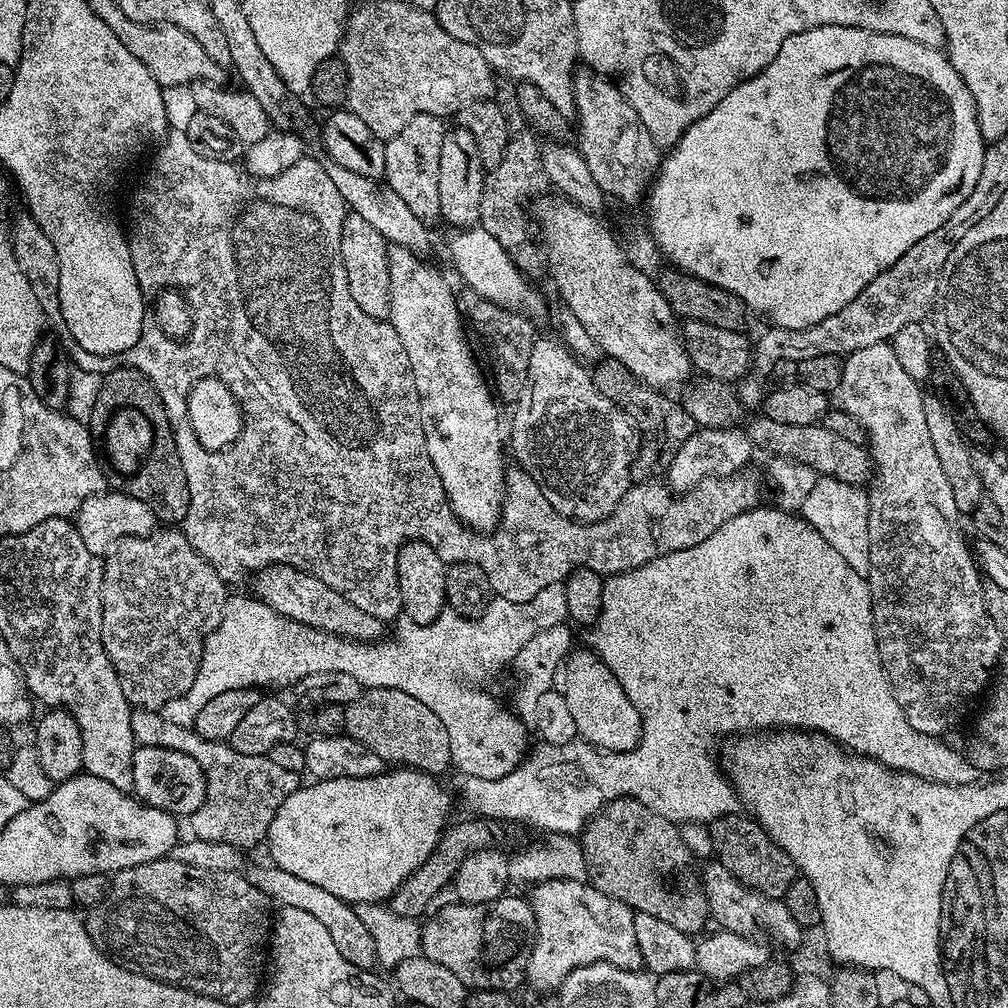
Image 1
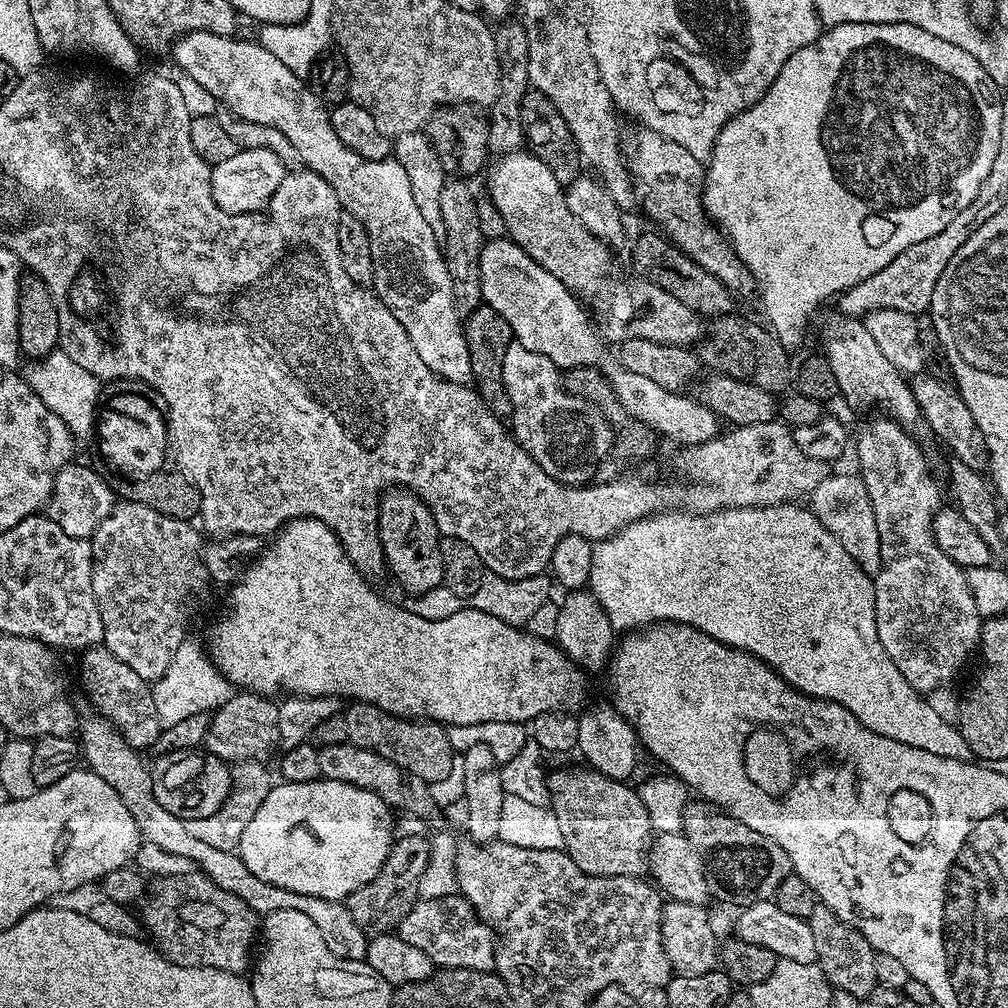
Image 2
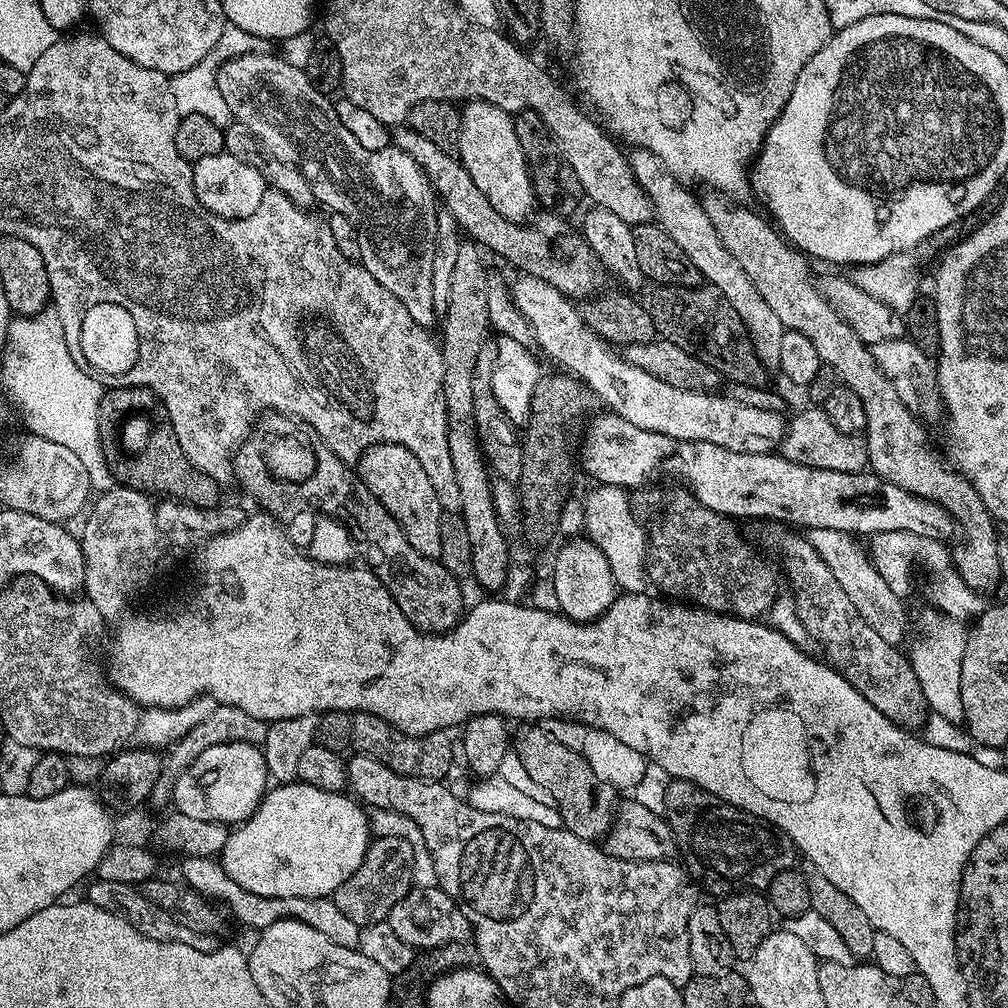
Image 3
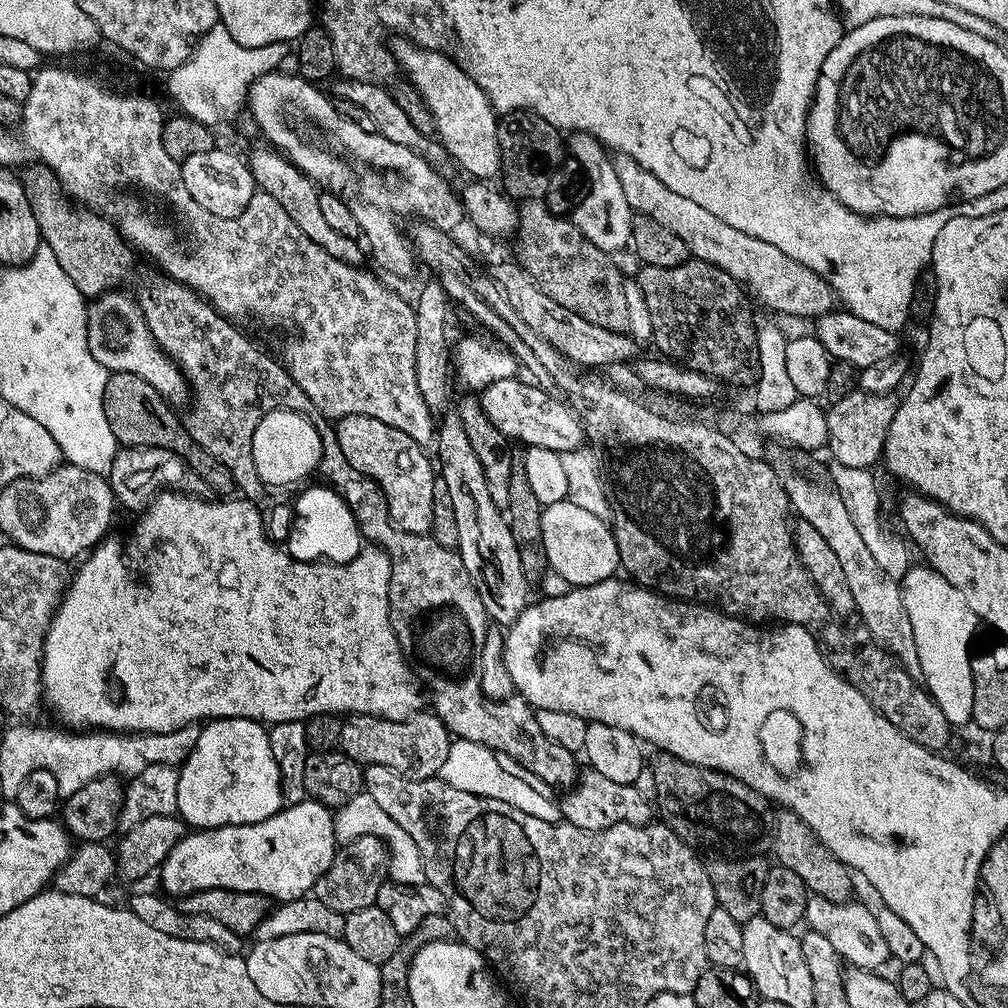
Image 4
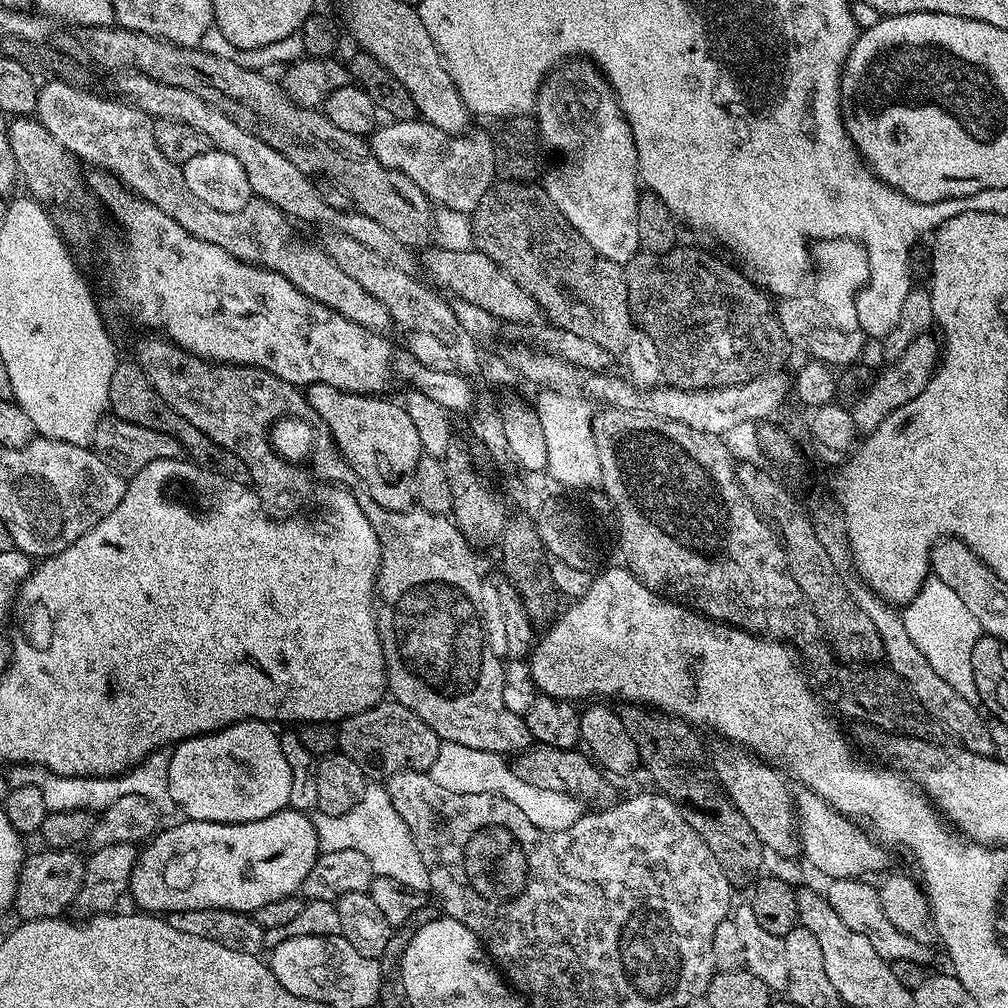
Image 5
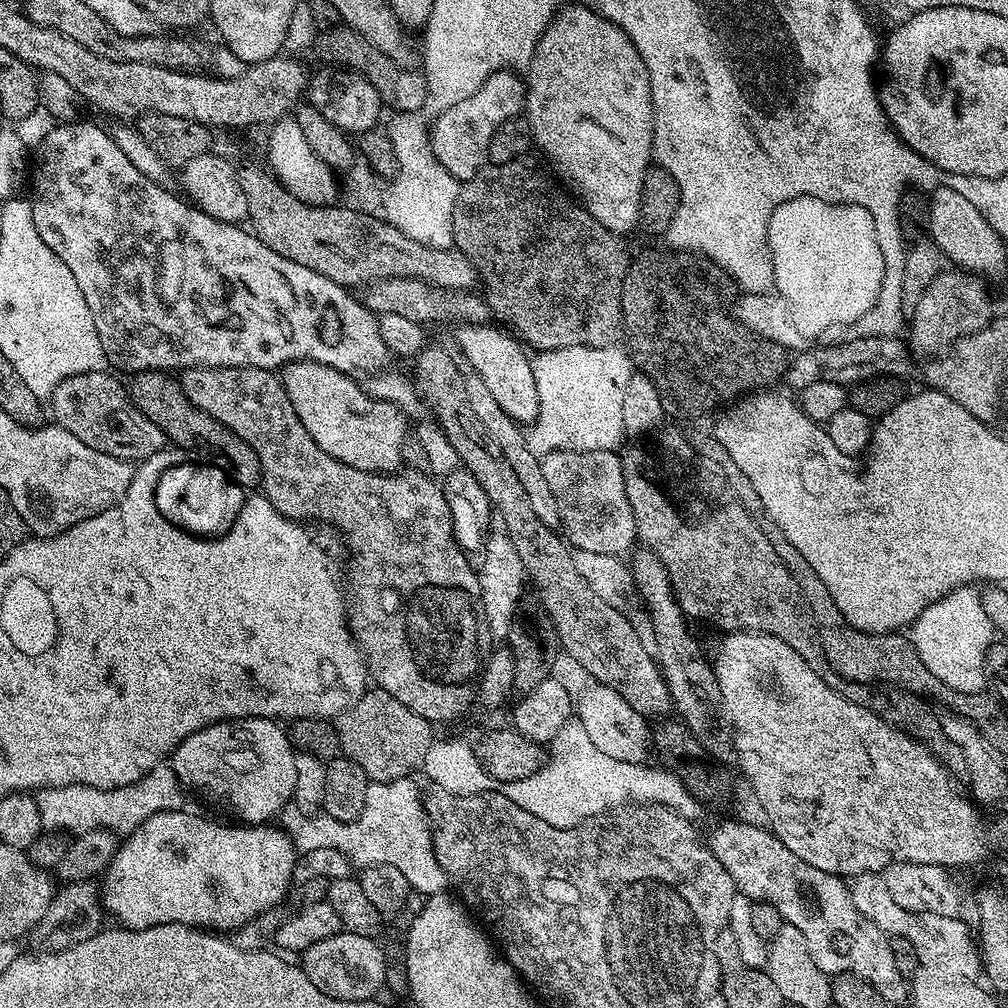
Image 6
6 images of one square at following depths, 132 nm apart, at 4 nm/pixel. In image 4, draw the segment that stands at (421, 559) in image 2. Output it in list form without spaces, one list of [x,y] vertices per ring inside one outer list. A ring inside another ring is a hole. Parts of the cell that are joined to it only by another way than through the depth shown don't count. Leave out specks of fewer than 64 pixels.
[[[350,414],[335,421],[334,439],[342,446],[342,453],[355,470],[376,482],[377,486],[384,492],[385,502],[388,503],[389,518],[399,531],[407,532],[413,536],[422,536],[431,533],[432,519],[434,518],[434,486],[438,479],[434,471],[434,464],[428,461],[428,456],[421,445],[410,438],[402,430],[394,426],[386,426],[378,418],[370,418],[366,414]]]

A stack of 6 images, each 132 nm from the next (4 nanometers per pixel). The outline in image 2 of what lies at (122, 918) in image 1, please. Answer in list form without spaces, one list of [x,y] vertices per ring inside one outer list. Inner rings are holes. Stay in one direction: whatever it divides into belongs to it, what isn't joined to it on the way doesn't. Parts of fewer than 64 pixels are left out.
[[[199,870],[178,878],[159,878],[153,884],[142,904],[142,924],[152,935],[151,943],[166,959],[237,974],[249,971],[254,956],[252,943],[258,940],[258,913],[242,898],[222,890]]]

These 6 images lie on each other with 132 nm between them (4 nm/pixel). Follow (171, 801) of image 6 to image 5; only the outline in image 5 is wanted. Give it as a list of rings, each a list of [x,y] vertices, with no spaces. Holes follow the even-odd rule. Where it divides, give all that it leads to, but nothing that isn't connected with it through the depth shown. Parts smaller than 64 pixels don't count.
[[[161,750],[151,752],[145,760],[128,769],[126,774],[114,776],[64,776],[50,771],[48,768],[34,764],[15,764],[7,769],[6,779],[11,789],[20,785],[34,785],[42,792],[49,812],[58,810],[86,810],[99,814],[106,810],[118,798],[126,798],[126,794],[138,794],[152,801],[157,806],[167,805],[168,775],[170,774],[170,755]]]

